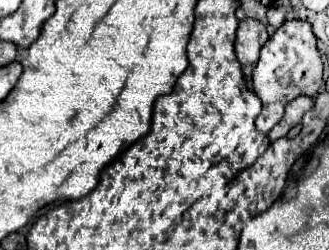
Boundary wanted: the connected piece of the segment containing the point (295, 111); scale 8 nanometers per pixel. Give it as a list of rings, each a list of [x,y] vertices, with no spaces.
[[[297,97],[297,99],[293,99],[293,101],[285,107],[283,119],[267,133],[267,137],[269,137],[271,141],[277,141],[277,139],[285,137],[291,127],[295,127],[297,123],[301,123],[301,117],[303,117],[311,107],[313,107],[313,99],[311,99],[311,97]]]

